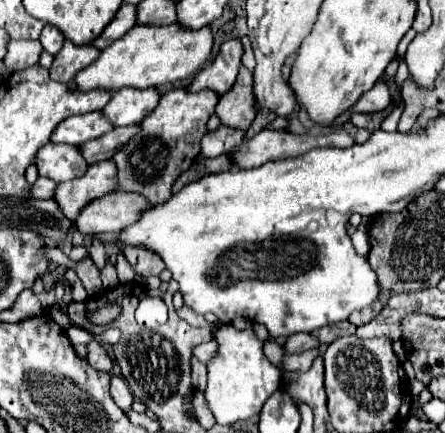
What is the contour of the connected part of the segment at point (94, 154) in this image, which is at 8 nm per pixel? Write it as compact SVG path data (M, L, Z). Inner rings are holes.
M140 125L114 127L110 133L98 137L98 139L92 139L88 143L82 143L80 151L88 163L112 159L112 155L116 155L116 151L120 151L120 147L124 147L124 143L128 143L128 139L132 139L132 135L136 135L136 131L140 131Z

